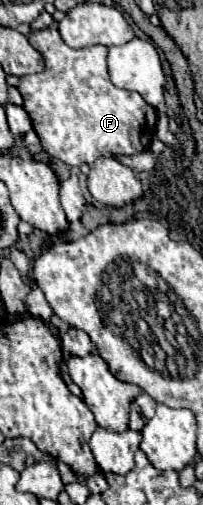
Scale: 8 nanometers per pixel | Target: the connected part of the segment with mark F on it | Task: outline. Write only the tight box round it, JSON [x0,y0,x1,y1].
[19,27,157,165]

